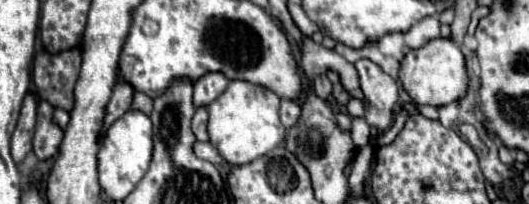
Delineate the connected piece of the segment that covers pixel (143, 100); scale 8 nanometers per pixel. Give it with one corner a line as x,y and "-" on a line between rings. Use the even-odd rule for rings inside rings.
135,92
135,98
133,98
131,108
139,108
141,112
151,114
151,110
153,110
153,102
151,102
151,98
149,98
147,94
143,94
143,92

